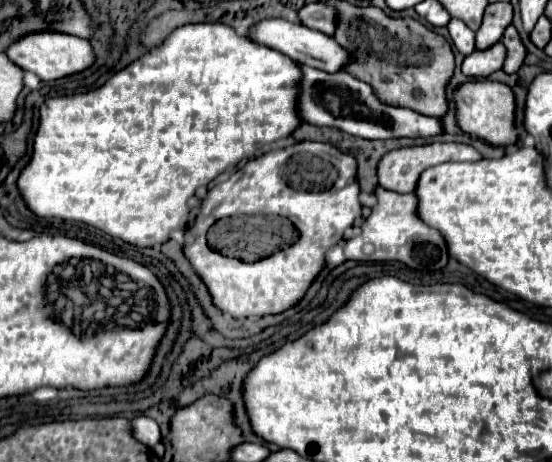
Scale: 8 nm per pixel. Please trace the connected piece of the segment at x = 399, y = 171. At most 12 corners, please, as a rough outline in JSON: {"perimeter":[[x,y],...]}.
{"perimeter":[[468,144],[412,146],[378,164],[380,186],[414,192],[418,176],[444,162],[478,162]]}

